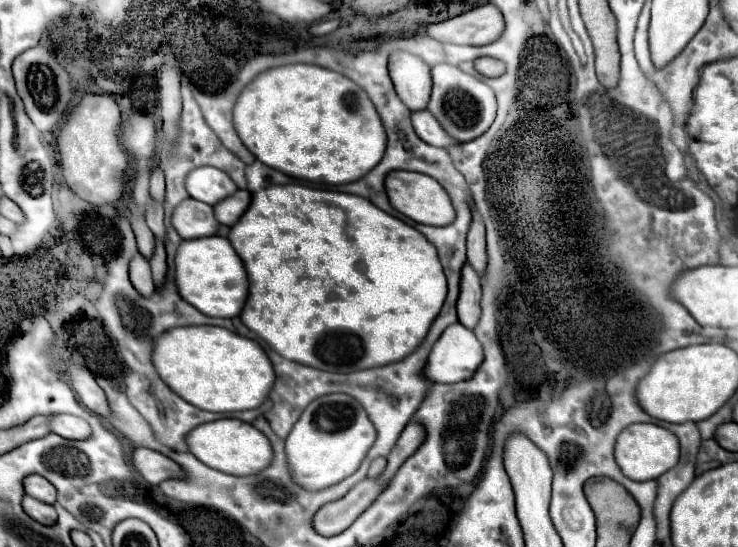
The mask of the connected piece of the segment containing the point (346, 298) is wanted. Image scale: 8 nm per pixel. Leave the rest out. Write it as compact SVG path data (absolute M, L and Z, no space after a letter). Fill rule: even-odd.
M271 185L265 189L259 189L253 193L251 207L243 213L239 223L231 229L229 241L237 255L243 259L247 275L249 275L249 297L245 303L245 309L241 313L241 321L259 335L265 343L269 343L271 349L275 349L285 359L319 367L323 371L335 371L335 373L353 373L361 369L373 369L383 367L389 363L397 363L399 359L411 355L427 337L427 331L431 323L435 321L435 315L439 315L441 305L447 297L447 279L439 261L439 255L435 251L435 245L425 239L423 233L413 229L411 225L403 223L397 217L391 217L389 213L375 207L371 201L349 195L339 191L313 189L305 185Z

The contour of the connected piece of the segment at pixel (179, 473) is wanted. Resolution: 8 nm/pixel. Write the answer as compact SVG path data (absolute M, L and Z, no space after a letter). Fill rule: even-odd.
M135 449L133 467L151 485L159 485L161 481L167 481L167 479L183 479L185 475L181 465L177 465L173 459L165 457L163 453L157 453L151 449Z

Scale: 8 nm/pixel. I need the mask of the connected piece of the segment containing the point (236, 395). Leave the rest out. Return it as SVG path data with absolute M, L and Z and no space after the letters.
M175 327L163 333L155 341L153 365L179 397L215 413L257 409L275 385L275 371L263 347L223 327Z

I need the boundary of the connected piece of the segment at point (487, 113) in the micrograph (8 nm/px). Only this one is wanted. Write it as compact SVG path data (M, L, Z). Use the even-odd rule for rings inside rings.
M441 63L435 65L431 69L431 77L433 77L433 93L431 93L431 101L429 101L429 111L435 115L435 119L441 123L441 127L459 143L463 141L471 141L479 135L483 135L493 119L495 119L495 111L497 111L497 101L495 101L495 93L491 91L491 87L483 81L479 81L473 75L463 73L459 67Z

